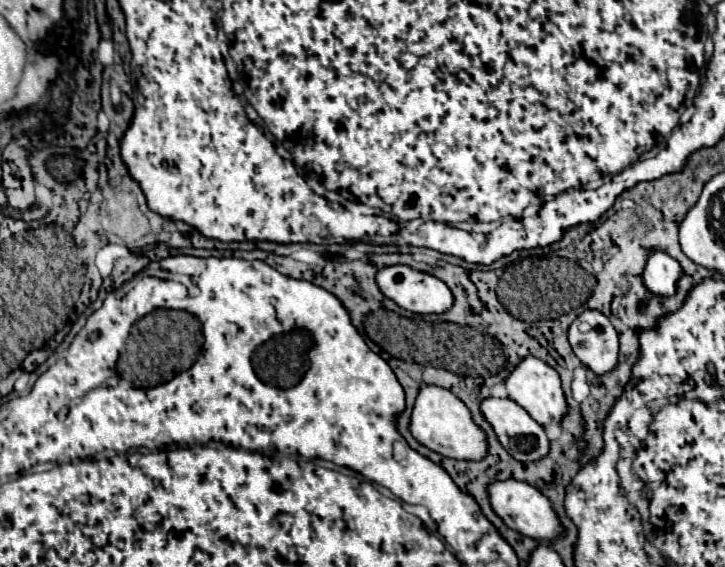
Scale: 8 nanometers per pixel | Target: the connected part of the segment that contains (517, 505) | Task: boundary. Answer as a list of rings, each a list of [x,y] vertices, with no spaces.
[[[508,479],[508,481],[492,483],[488,487],[488,495],[490,495],[492,509],[510,529],[514,529],[514,531],[518,531],[526,537],[532,537],[536,541],[544,541],[544,543],[552,543],[552,541],[556,541],[558,537],[564,535],[564,529],[560,525],[556,511],[552,509],[552,503],[536,487],[522,483],[522,481]]]

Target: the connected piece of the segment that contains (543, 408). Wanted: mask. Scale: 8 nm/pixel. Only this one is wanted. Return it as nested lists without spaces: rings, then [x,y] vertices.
[[[526,357],[506,379],[506,389],[510,399],[514,399],[520,407],[524,407],[528,411],[528,415],[538,421],[540,425],[548,425],[548,423],[556,423],[560,425],[562,419],[568,415],[568,403],[562,391],[562,383],[560,383],[560,375],[546,365],[544,361],[536,359],[536,357]]]

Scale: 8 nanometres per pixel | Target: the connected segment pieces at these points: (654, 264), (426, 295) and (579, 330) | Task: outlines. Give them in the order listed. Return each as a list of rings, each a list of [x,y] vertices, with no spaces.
[[[652,251],[644,269],[644,287],[656,297],[670,297],[676,293],[676,283],[684,275],[680,263],[664,251]]]
[[[408,265],[384,267],[378,271],[376,281],[378,281],[380,291],[388,299],[392,299],[398,307],[404,307],[406,311],[412,311],[412,313],[446,313],[454,305],[454,295],[446,283],[442,283],[440,279],[436,279],[428,273],[416,271]]]
[[[584,311],[570,325],[568,341],[576,357],[596,375],[606,375],[618,365],[618,333],[600,311]]]

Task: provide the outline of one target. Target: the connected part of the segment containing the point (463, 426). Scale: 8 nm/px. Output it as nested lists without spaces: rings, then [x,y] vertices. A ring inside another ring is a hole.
[[[422,387],[416,399],[416,407],[412,411],[412,423],[410,423],[412,435],[426,445],[428,449],[452,457],[452,459],[464,459],[464,461],[480,461],[488,455],[488,435],[482,427],[478,427],[472,419],[470,409],[464,401],[460,401],[452,391],[442,387]]]

